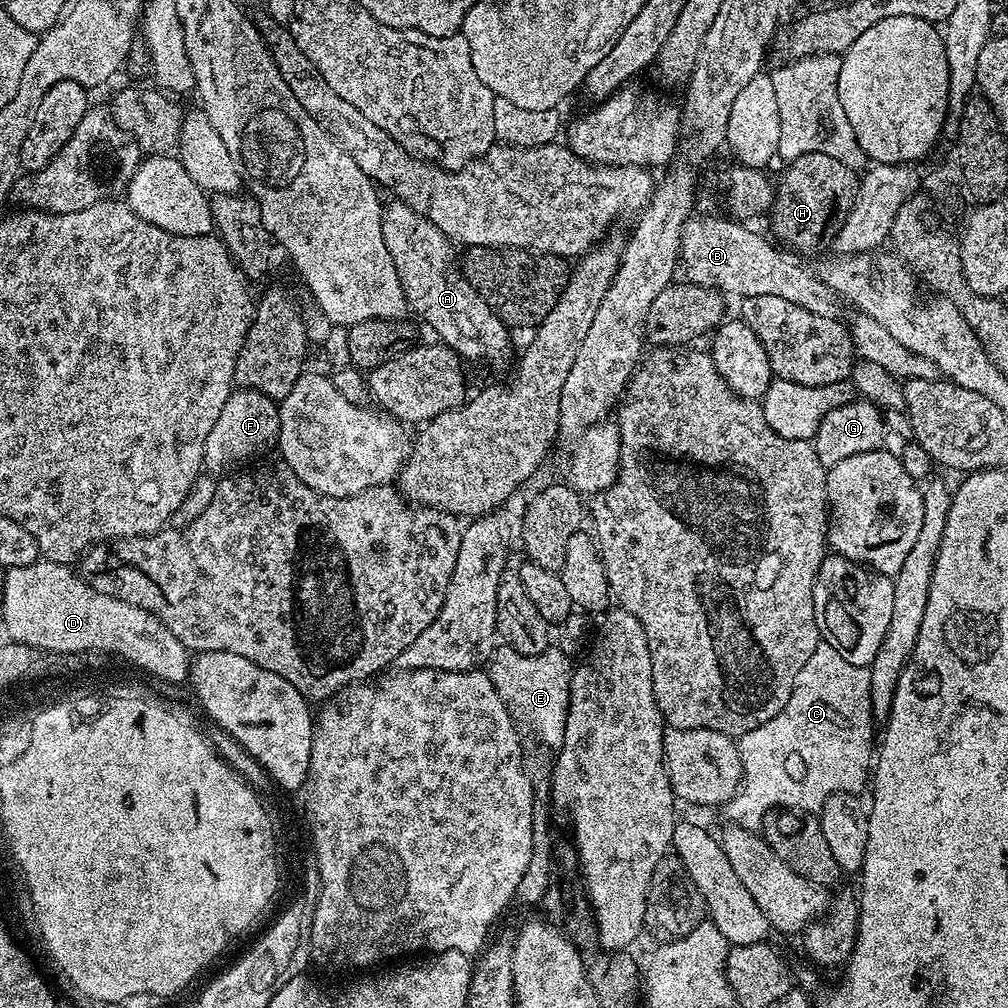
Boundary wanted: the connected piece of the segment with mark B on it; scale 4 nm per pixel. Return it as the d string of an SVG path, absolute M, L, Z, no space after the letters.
M708 216L705 220L690 218L684 224L684 233L680 239L680 258L683 279L690 284L703 288L714 288L729 297L743 298L774 294L774 298L786 298L810 314L822 314L822 318L837 319L836 293L830 291L815 271L807 272L801 261L789 256L785 251L776 252L773 241L767 235L759 236L747 223L732 218L715 220Z

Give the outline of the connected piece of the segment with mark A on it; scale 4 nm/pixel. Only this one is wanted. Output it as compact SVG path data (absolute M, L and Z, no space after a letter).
M385 203L380 214L382 242L386 242L386 250L390 250L408 308L416 311L436 331L435 339L439 343L448 345L465 361L485 360L496 364L506 359L512 348L509 325L504 324L498 314L482 302L478 290L470 286L458 267L458 252L452 241L408 204L391 203Z

